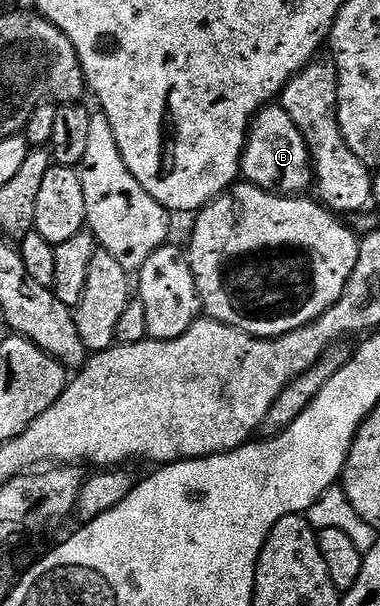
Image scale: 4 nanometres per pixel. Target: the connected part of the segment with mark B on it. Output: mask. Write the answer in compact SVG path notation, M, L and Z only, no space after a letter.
M270 103L254 116L245 142L245 153L241 156L241 176L258 188L278 194L305 194L308 188L314 187L315 161L309 143L280 103Z

